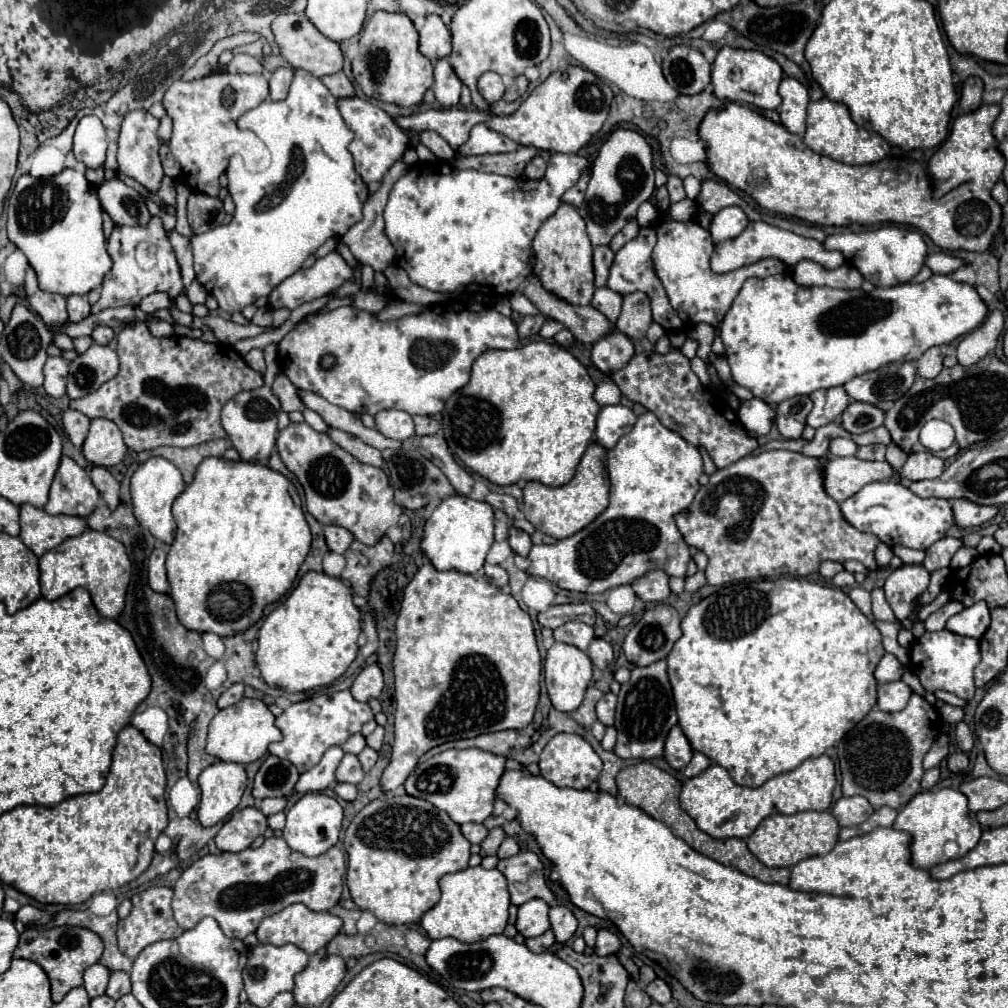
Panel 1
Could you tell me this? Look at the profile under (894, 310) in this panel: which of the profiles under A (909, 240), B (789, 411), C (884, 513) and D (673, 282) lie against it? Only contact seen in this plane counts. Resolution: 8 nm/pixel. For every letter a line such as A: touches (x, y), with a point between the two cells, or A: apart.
A: touches (893, 286)
B: touches (792, 397)
C: apart
D: touches (741, 288)

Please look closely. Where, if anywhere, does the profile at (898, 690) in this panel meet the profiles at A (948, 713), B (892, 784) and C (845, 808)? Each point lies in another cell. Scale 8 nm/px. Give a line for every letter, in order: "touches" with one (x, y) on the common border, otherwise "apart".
A: apart
B: touches (895, 711)
C: apart

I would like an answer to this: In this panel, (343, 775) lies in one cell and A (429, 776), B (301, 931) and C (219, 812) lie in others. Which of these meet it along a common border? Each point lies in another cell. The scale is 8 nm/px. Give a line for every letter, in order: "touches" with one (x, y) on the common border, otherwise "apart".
A: apart
B: apart
C: apart

